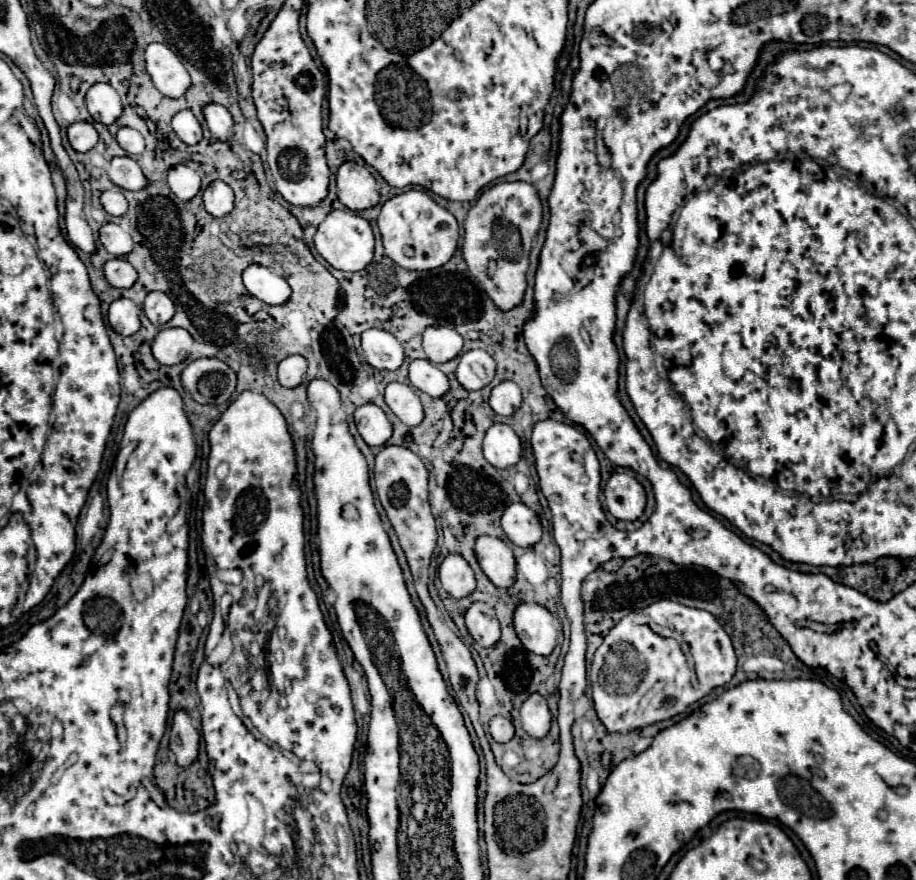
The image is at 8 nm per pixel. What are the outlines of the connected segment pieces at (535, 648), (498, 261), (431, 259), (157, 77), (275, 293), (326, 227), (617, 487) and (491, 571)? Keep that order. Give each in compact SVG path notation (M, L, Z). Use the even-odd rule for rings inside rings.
M524 602L514 608L514 630L526 650L548 656L556 646L554 616L536 602Z
M522 181L500 182L486 188L464 220L464 260L476 282L498 308L510 310L526 290L526 270L532 240L542 222L542 205L532 184Z
M408 190L384 202L378 216L378 228L386 256L406 270L432 270L446 264L460 238L456 218L446 208L438 206L424 190Z
M160 42L146 46L146 70L154 86L170 98L180 98L190 86L190 76L180 58Z
M250 264L242 272L242 280L244 280L246 290L266 304L282 304L290 296L288 282L266 266Z
M334 210L328 214L328 218L318 226L314 234L314 246L318 254L336 270L344 272L358 272L366 268L374 256L374 234L362 216L350 210Z
M612 474L604 486L608 512L624 522L634 522L642 516L646 494L642 484L628 474Z
M494 536L476 538L474 552L476 552L482 572L498 588L510 588L514 584L514 580L516 580L514 554L500 538L494 538Z

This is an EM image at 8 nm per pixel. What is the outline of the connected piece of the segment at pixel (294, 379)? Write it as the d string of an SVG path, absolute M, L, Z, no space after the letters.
M298 354L288 356L278 364L278 382L286 388L298 386L304 374L306 374L306 358Z

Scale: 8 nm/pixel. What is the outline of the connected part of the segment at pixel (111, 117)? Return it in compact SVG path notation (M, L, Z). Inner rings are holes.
M104 82L90 86L90 90L86 92L86 106L90 116L102 124L112 124L122 114L118 92Z

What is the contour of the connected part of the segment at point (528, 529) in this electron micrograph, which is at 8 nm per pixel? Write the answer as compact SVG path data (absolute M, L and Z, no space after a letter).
M514 502L504 510L500 526L504 534L510 538L510 542L522 548L534 546L542 536L538 516L522 502Z

